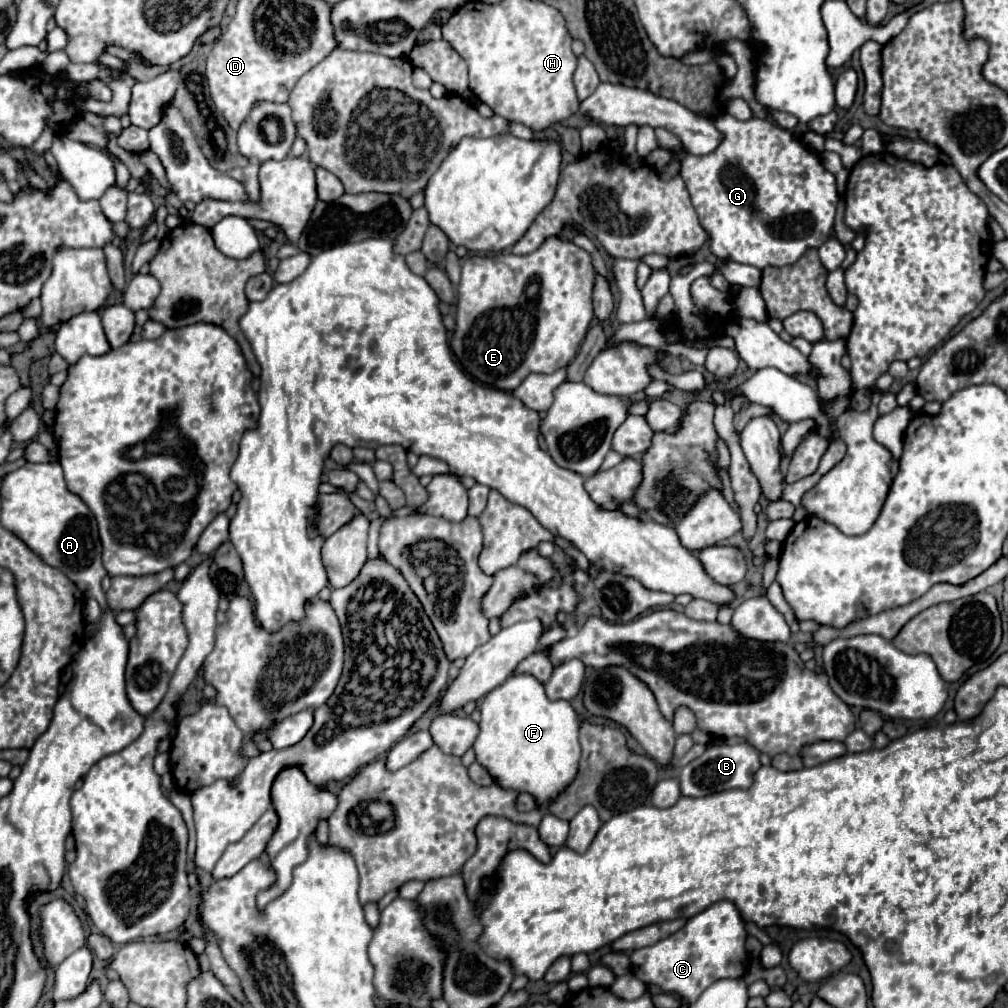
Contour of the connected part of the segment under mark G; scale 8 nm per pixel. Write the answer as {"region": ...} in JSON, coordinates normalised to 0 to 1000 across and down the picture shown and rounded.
{"region":[[[719,111],[705,117],[705,121],[717,133],[713,147],[701,155],[684,153],[676,161],[678,179],[686,192],[686,200],[693,212],[697,228],[703,234],[705,252],[715,260],[725,258],[751,266],[775,266],[789,262],[803,246],[813,246],[824,234],[832,198],[828,175],[816,167],[813,155],[803,151],[787,131],[763,119],[745,117],[735,121]]]}

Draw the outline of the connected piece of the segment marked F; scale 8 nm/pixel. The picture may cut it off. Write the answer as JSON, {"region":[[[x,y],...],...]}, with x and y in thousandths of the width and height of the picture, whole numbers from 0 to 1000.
{"region":[[[505,671],[477,696],[475,730],[469,744],[473,756],[487,766],[495,782],[525,786],[533,800],[543,800],[543,794],[555,790],[574,766],[574,720],[568,700],[561,694],[547,696],[535,675],[529,671]]]}

